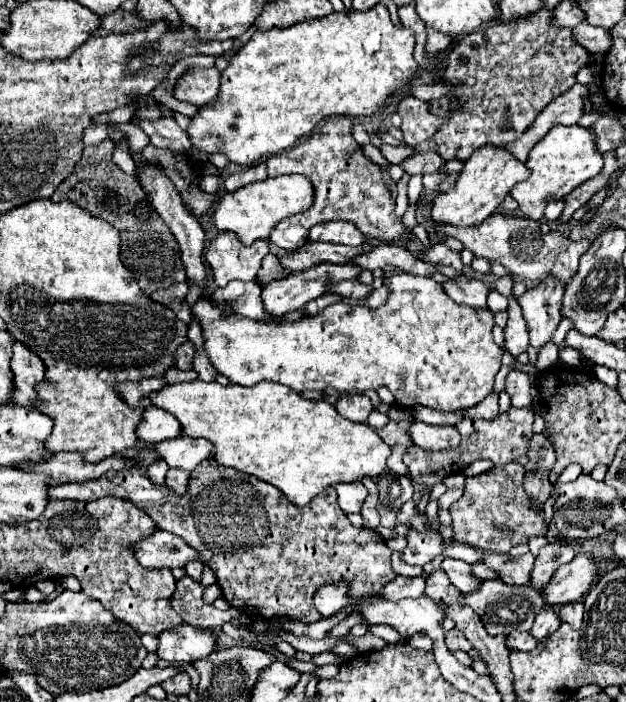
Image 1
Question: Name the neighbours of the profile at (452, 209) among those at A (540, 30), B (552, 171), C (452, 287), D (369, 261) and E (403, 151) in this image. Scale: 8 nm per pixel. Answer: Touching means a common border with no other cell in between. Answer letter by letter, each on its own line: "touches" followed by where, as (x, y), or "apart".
A: touches (481, 147)
B: touches (524, 179)
C: apart
D: apart
E: apart

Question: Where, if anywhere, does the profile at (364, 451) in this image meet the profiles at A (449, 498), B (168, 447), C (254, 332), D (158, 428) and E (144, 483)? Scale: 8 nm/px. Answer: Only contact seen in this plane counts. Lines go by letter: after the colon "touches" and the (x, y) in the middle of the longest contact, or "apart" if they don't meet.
A: apart
B: touches (202, 438)
C: touches (271, 381)
D: touches (170, 413)
E: touches (269, 483)

